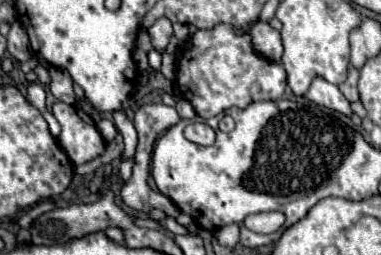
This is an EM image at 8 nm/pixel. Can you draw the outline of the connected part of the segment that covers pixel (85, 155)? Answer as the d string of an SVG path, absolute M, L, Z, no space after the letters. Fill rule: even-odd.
M55 102L53 116L61 124L59 144L73 164L85 164L105 152L105 140L95 122L77 106Z

